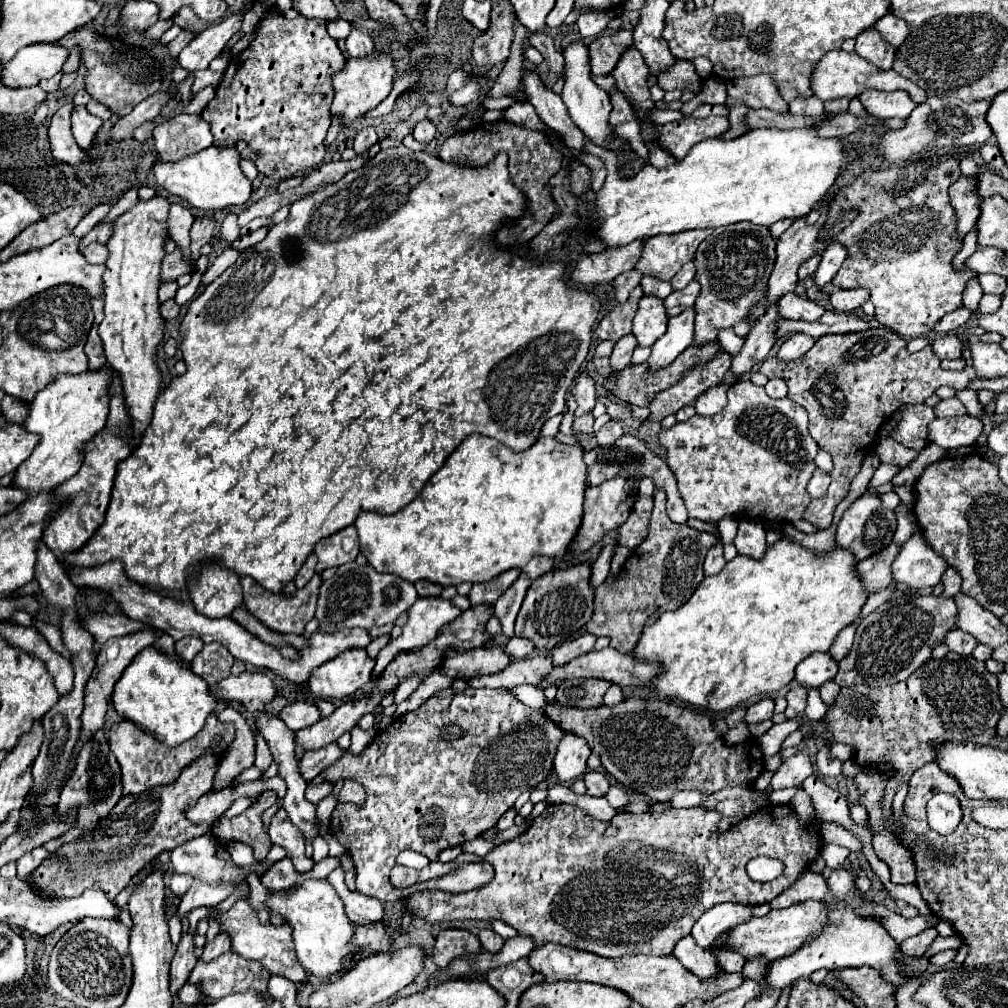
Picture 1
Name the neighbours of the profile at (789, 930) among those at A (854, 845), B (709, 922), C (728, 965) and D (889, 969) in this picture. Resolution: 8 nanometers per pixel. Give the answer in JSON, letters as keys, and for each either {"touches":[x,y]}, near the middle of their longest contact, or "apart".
{"A":"apart","B":{"touches":[741,922]},"C":{"touches":[735,951]},"D":{"touches":[812,939]}}

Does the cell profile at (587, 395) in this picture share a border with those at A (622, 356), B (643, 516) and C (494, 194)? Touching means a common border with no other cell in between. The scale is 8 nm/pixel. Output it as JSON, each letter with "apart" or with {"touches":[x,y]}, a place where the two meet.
{"A":"apart","B":"apart","C":{"touches":[575,378]}}

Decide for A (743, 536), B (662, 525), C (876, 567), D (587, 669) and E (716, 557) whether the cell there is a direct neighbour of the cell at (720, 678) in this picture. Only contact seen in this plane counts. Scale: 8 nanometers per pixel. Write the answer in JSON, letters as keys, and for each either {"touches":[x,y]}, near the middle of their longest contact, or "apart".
{"A":{"touches":[754,557]},"B":{"touches":[662,613]},"C":{"touches":[861,579]},"D":{"touches":[649,661]},"E":{"touches":[716,573]}}

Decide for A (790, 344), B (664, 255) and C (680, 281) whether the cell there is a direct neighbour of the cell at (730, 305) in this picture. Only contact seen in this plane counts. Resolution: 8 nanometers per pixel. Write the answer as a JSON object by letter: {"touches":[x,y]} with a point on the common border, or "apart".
{"A":"apart","B":{"touches":[700,243]},"C":{"touches":[695,268]}}

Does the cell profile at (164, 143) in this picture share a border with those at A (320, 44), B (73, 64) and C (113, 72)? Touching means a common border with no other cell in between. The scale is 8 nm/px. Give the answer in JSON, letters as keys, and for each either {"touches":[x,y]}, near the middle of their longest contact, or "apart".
{"A":{"touches":[209,127]},"B":"apart","C":"apart"}

